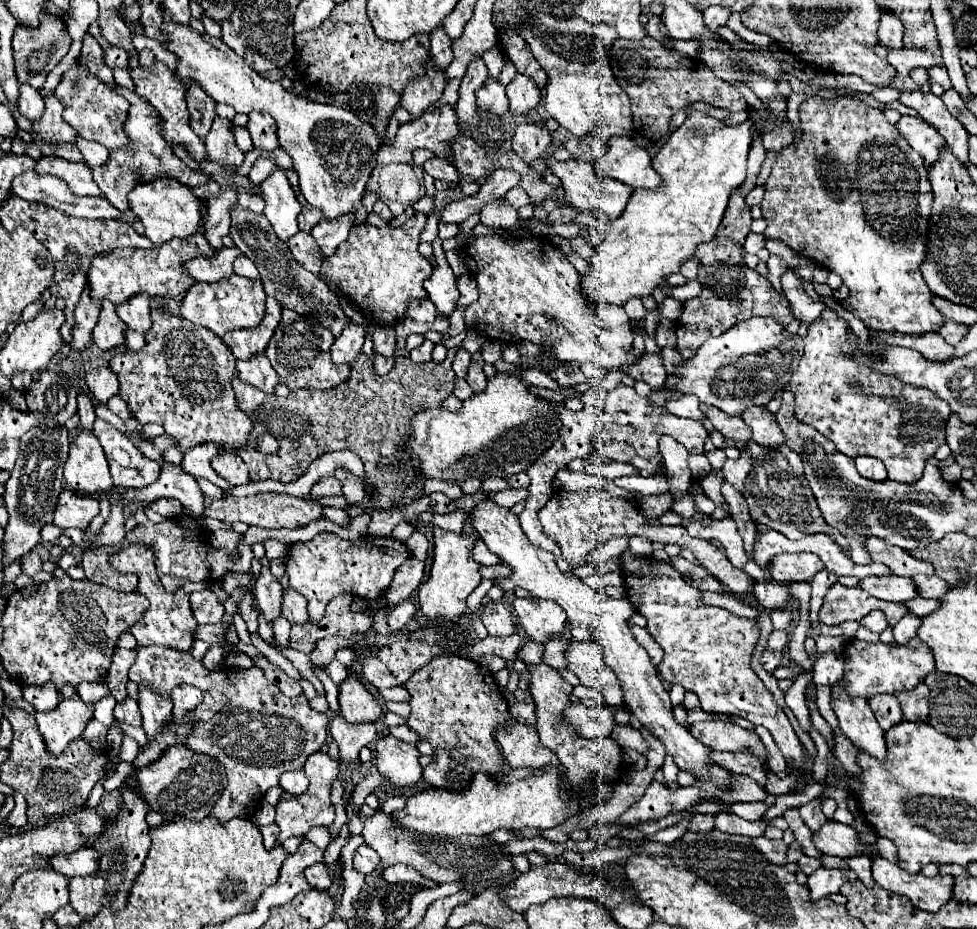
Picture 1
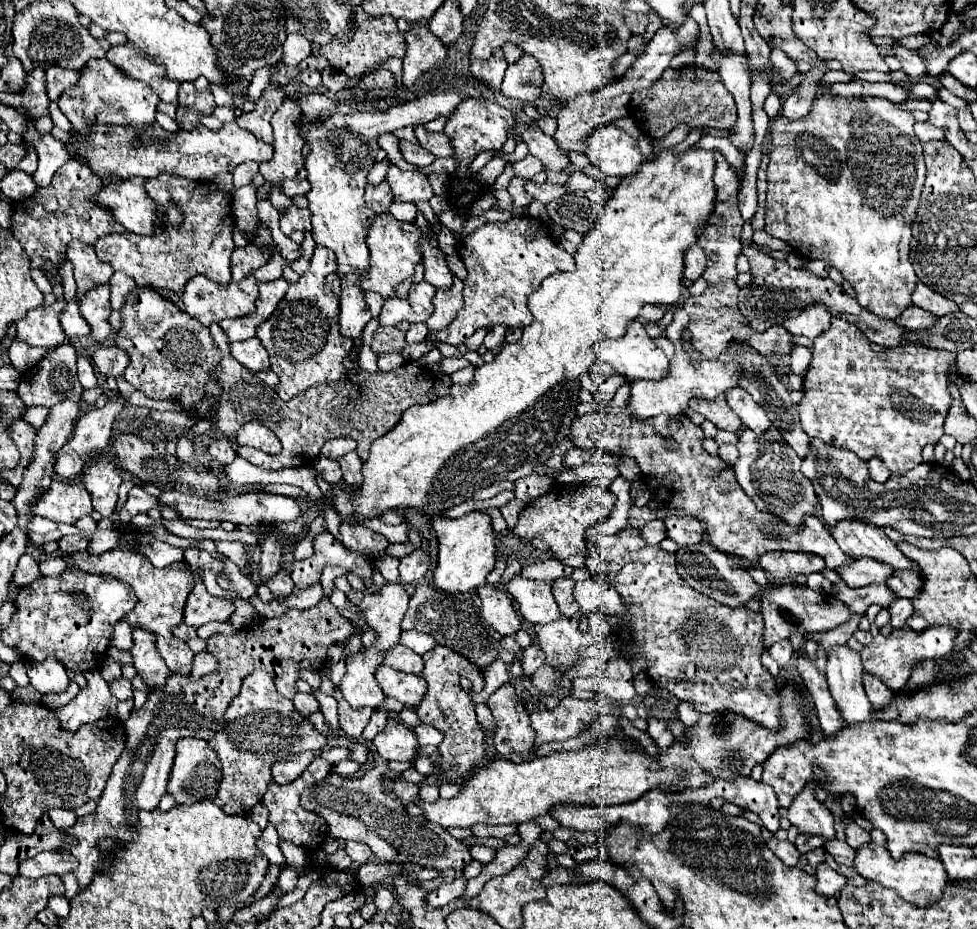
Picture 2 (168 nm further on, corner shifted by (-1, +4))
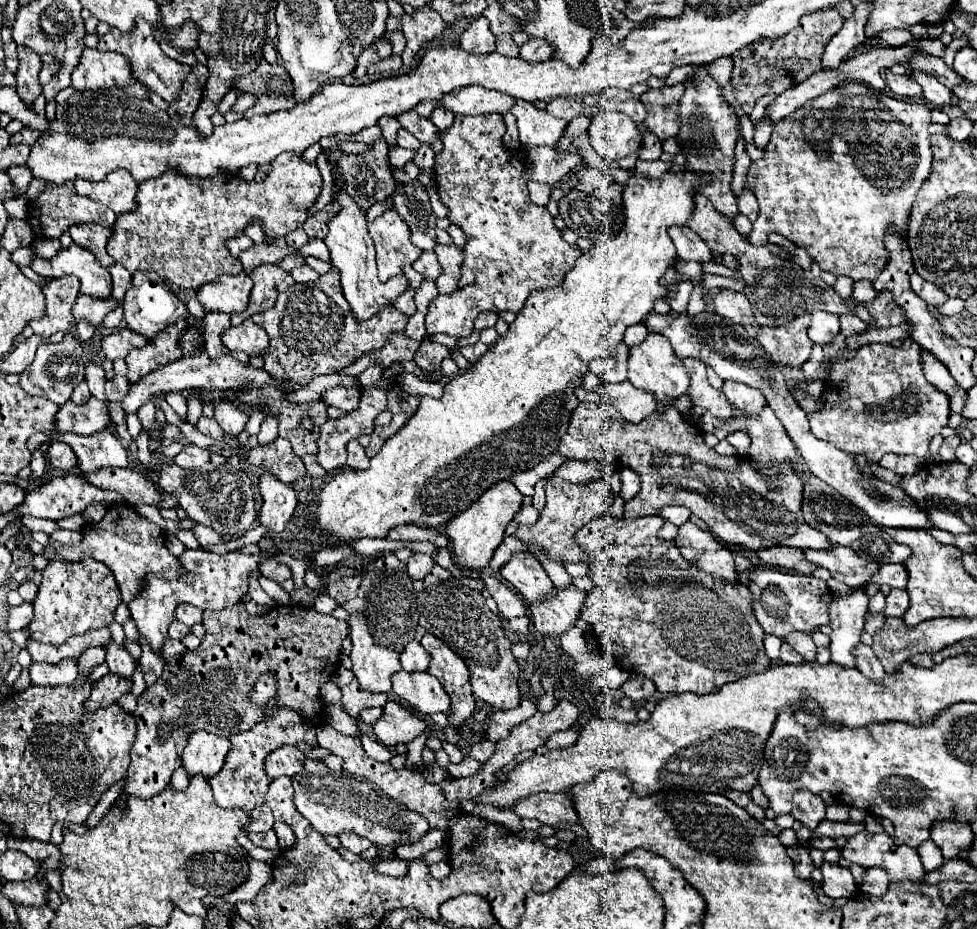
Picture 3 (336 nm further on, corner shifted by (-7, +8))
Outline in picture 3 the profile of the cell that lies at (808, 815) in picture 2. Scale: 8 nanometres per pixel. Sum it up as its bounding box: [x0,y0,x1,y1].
[792,789,826,829]

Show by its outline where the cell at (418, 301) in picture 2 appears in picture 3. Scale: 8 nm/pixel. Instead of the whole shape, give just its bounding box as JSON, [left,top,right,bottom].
[414,251,442,279]

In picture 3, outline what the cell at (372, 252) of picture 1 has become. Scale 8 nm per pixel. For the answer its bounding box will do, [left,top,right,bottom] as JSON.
[368,209,422,281]

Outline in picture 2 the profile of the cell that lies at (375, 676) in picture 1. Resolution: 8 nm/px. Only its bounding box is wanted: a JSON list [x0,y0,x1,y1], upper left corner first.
[374,665,426,707]

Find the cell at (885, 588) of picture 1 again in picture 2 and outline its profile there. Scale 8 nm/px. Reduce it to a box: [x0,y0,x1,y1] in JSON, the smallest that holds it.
[836,559,894,587]

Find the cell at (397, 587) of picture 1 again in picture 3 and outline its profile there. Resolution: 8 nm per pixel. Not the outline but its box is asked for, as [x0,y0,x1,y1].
[406,553,434,579]

